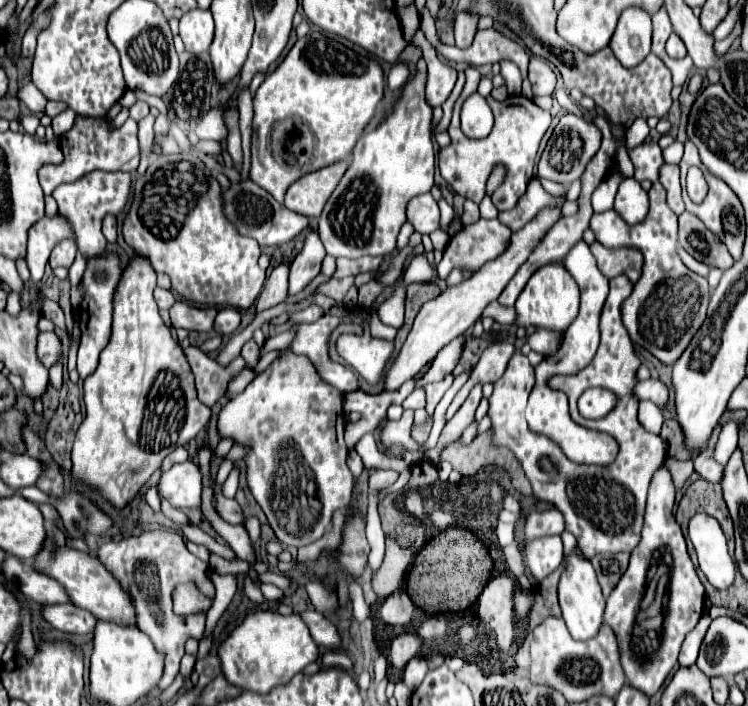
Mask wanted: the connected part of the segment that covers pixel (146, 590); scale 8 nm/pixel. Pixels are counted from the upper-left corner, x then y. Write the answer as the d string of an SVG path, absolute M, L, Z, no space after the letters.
M146 530L140 536L102 544L98 550L98 558L122 584L122 590L130 594L136 610L136 626L144 634L148 634L156 650L164 654L164 674L158 682L158 688L160 690L168 688L178 674L180 658L184 656L184 642L188 638L200 640L206 626L206 614L188 614L188 616L174 614L172 592L180 582L196 582L196 588L202 594L214 598L214 584L206 578L208 564L190 554L182 536L172 530Z

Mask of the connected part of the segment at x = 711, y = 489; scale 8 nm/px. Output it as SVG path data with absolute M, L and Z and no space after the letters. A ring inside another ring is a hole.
M698 480L694 482L688 492L684 494L680 506L678 506L678 522L682 526L682 530L686 532L688 528L688 520L696 514L696 512L708 512L710 516L714 516L720 524L724 534L728 536L728 540L732 542L732 532L730 532L730 514L728 508L724 506L724 500L720 498L720 486L718 484L710 484L708 480Z

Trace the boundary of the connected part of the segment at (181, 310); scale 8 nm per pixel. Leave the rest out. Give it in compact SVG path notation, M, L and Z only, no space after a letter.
M176 302L170 308L170 320L172 320L174 328L208 332L208 330L212 330L216 312L218 312L216 308L194 308L186 302Z

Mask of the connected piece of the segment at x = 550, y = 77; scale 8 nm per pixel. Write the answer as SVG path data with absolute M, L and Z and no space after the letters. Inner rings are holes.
M532 56L530 58L530 74L528 74L528 80L532 82L534 94L550 96L554 92L556 74L548 66L548 62L544 58L540 58L540 56Z

